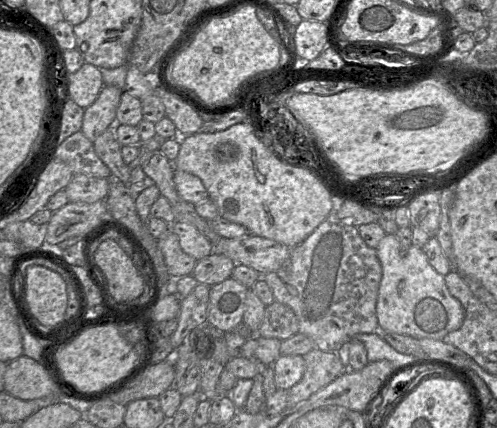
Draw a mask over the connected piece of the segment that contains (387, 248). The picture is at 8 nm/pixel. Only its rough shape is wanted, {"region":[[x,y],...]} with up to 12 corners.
{"region":[[386,234],[382,333],[442,340],[461,303],[422,248]]}

